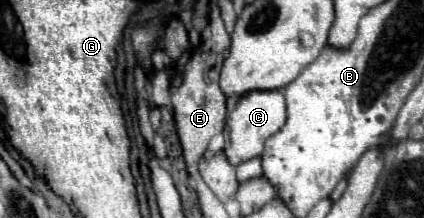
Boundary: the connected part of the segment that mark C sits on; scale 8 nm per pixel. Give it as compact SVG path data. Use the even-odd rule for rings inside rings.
M280 90L270 92L250 92L242 96L234 108L234 112L226 120L226 146L224 156L232 166L238 166L246 160L262 156L264 142L276 134L286 122L286 102Z

